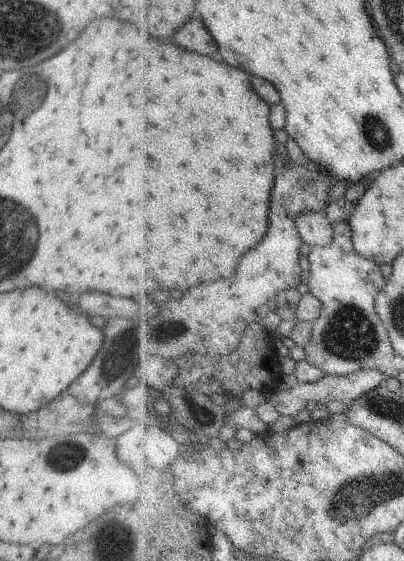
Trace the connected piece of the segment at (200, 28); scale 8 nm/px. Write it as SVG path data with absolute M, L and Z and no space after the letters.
M192 19L176 35L176 43L182 47L188 47L192 51L198 51L200 55L210 55L210 57L214 57L220 51L214 35L208 31L208 27L202 19Z

